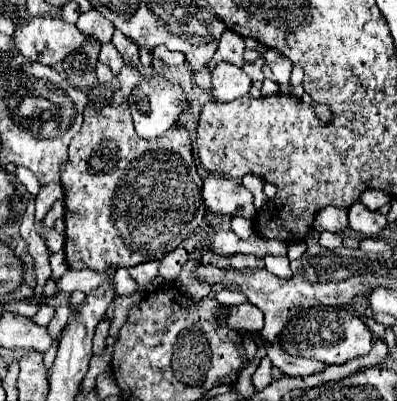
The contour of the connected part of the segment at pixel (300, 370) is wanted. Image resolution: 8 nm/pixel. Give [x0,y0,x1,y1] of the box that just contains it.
[267,344,327,376]

